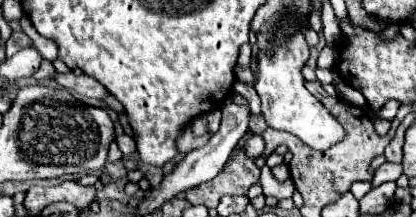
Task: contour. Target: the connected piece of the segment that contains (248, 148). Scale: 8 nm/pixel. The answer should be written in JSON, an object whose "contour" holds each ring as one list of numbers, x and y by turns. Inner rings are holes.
{"contour":[[257,134,248,139,244,146,245,155,249,155,250,158,261,157,264,150,264,140,261,135]]}

